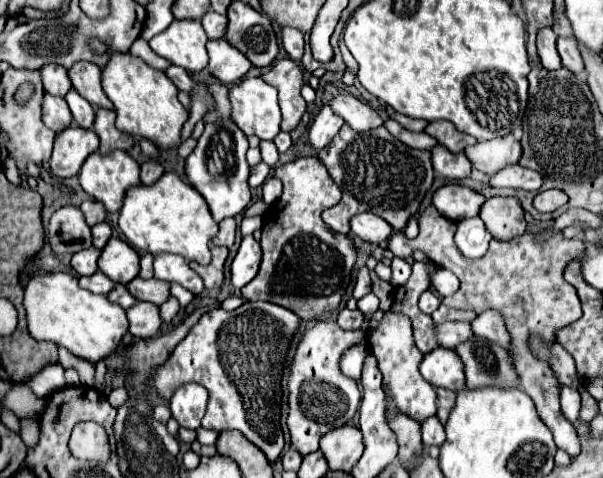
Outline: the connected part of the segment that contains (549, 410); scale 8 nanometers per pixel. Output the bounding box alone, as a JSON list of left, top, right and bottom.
[389,206,583,458]

